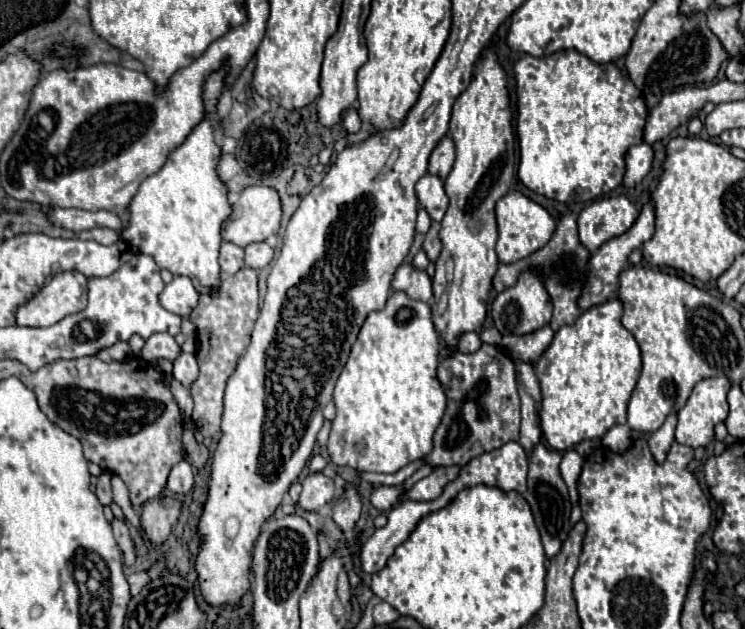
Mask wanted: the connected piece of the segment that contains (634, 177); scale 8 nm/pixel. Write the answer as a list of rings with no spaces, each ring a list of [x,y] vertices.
[[[640,144],[640,146],[632,146],[632,150],[628,150],[626,154],[626,172],[624,172],[624,180],[622,184],[626,188],[638,184],[650,170],[652,166],[652,146],[650,144]]]

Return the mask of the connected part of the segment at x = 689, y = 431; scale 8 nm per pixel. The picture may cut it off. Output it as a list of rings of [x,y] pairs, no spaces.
[[[706,378],[706,380],[700,380],[686,406],[682,410],[678,410],[678,424],[676,424],[676,442],[678,444],[684,444],[684,446],[690,446],[690,448],[706,448],[710,444],[710,440],[714,438],[714,426],[724,422],[726,416],[728,416],[728,400],[726,400],[726,394],[728,394],[728,378]]]

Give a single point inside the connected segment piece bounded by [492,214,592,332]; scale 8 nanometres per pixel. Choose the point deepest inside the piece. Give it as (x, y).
(562, 264)

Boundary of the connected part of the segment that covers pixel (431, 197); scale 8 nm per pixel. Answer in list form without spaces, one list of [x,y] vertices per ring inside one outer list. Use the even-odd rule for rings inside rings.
[[[424,174],[416,182],[416,196],[420,206],[426,208],[426,212],[430,214],[430,218],[440,222],[440,218],[444,216],[444,210],[448,208],[448,196],[444,192],[442,178],[434,174]]]

